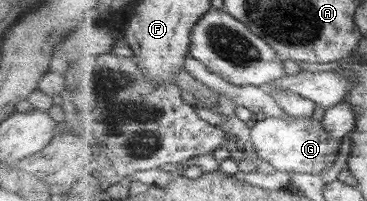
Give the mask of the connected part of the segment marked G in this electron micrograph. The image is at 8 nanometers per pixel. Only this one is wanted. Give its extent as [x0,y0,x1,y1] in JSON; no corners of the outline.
[250,115,339,174]

